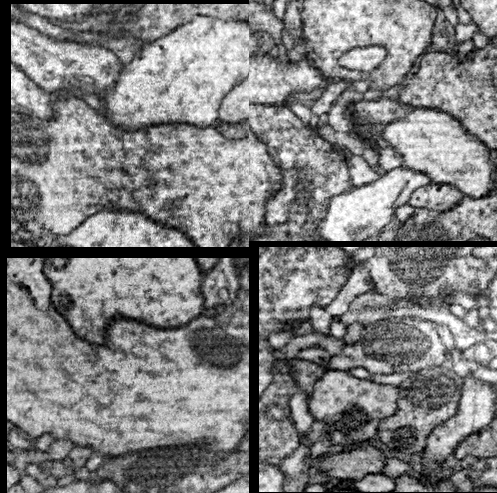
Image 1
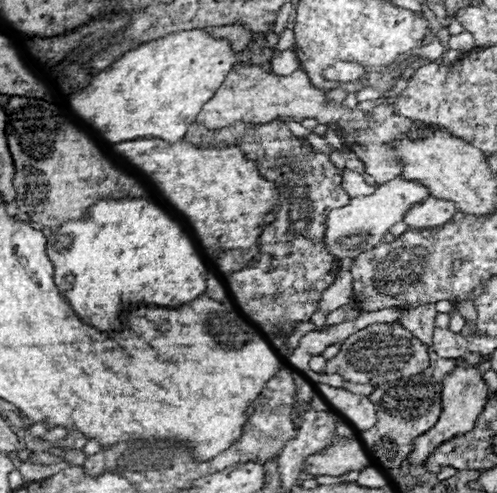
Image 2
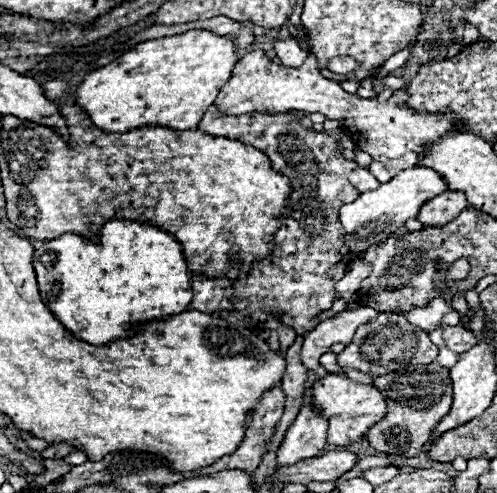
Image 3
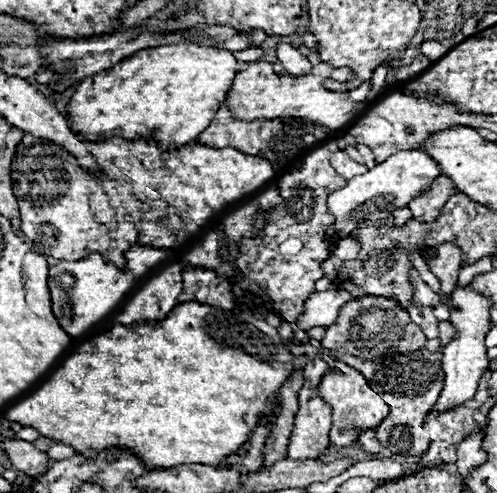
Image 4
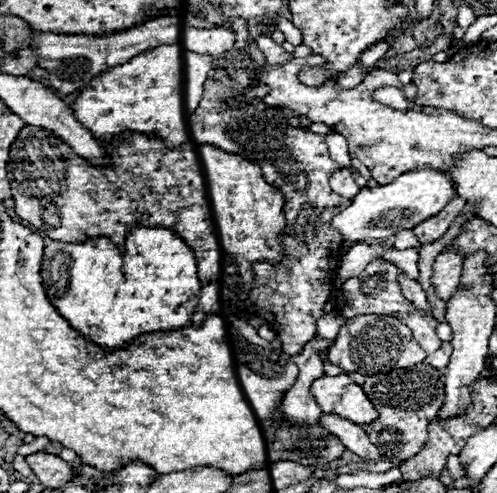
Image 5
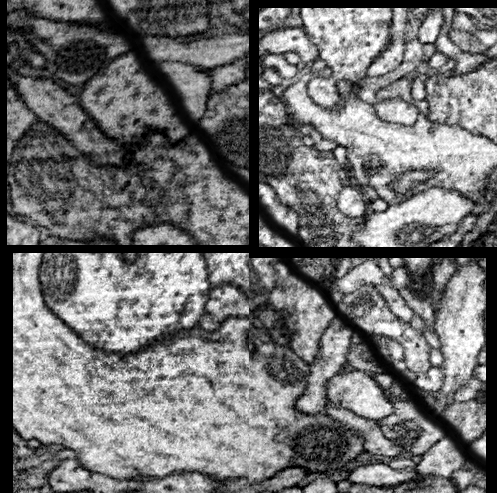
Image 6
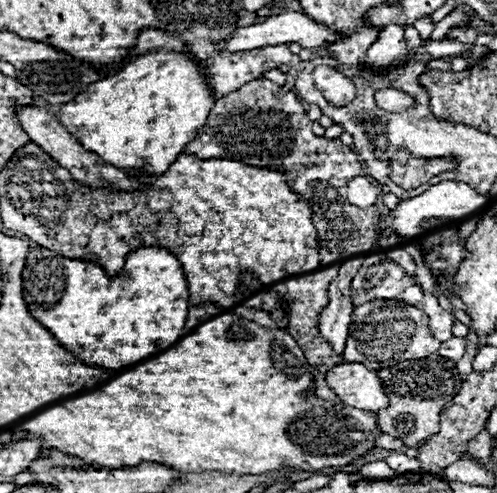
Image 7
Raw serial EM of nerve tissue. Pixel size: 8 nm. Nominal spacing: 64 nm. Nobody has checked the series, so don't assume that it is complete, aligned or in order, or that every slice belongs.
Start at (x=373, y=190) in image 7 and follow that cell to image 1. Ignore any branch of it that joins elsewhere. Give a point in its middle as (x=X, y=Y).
(x=362, y=174)

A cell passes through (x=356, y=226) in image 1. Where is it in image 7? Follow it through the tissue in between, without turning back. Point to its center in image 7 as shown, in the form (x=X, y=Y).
(x=449, y=211)

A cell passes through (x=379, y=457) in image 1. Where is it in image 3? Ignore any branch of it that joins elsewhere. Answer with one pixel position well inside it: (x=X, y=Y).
(x=334, y=464)

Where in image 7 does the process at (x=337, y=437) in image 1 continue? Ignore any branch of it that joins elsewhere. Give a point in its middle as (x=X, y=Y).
(x=358, y=386)

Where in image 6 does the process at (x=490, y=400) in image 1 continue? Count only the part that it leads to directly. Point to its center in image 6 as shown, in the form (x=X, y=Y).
(x=459, y=322)

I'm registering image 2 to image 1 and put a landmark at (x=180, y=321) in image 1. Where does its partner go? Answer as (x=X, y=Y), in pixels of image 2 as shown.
(x=185, y=300)

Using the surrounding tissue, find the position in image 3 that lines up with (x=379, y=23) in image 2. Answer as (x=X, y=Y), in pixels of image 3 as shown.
(x=386, y=17)

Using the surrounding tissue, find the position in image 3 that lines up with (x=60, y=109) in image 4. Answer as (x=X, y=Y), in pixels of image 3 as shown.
(x=60, y=106)

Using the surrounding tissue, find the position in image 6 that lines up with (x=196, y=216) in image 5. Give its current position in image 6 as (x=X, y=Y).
(x=199, y=207)

